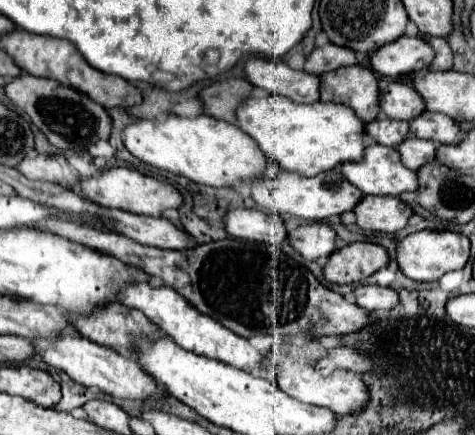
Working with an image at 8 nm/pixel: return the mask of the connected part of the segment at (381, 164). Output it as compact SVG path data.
M378 143L366 145L362 161L344 163L342 175L352 185L356 185L364 195L400 195L404 191L416 191L416 187L418 187L416 171L410 171L400 163L398 151L394 147L386 147L386 145L378 145Z

